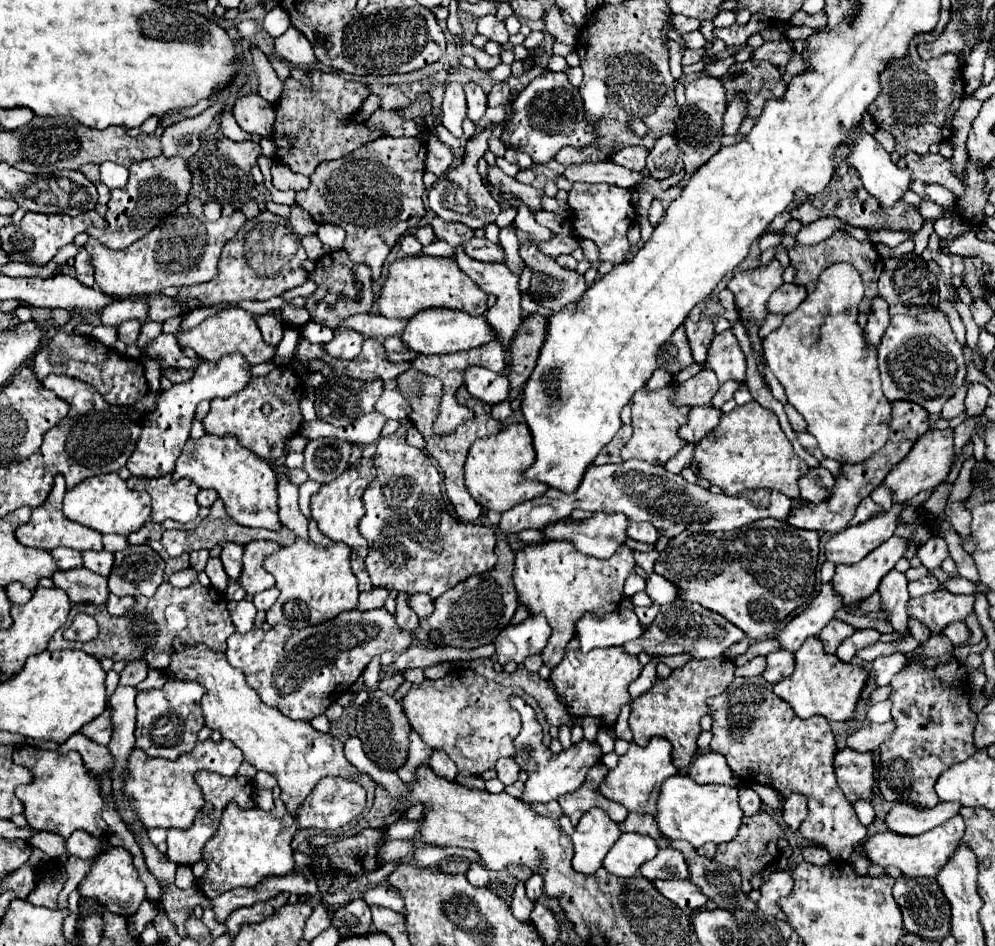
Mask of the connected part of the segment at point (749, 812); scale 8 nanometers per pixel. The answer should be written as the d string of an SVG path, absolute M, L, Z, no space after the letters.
M745 788L739 792L739 798L741 798L741 808L745 812L745 816L755 816L763 810L763 802L759 800L757 792L753 788Z

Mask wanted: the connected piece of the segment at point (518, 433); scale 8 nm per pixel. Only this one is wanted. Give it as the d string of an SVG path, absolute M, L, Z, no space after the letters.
M509 424L495 436L479 438L473 442L465 462L465 486L475 498L475 502L485 510L505 512L519 502L543 496L543 492L547 490L545 484L537 480L527 480L523 476L523 472L533 464L533 460L535 452L529 428L525 424Z

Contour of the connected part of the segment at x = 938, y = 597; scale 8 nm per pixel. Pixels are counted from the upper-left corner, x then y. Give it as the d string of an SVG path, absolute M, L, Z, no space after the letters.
M945 588L931 592L929 596L909 600L909 616L923 622L931 632L943 632L943 628L955 620L965 620L973 610L973 596L955 596Z

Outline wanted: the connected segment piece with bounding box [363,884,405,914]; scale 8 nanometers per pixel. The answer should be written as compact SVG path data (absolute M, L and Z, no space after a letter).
M379 884L379 886L371 888L371 890L367 890L367 892L365 892L365 896L363 896L363 900L365 900L369 906L379 904L379 906L391 908L391 910L401 912L401 914L405 912L401 894L399 894L399 892L395 892L395 886L391 886L391 888L389 888L389 884Z

